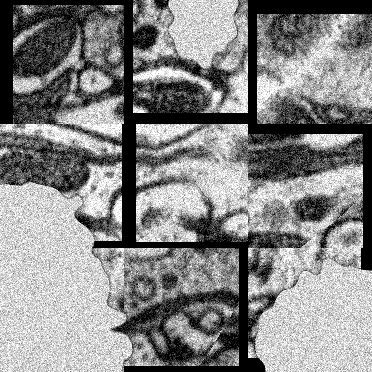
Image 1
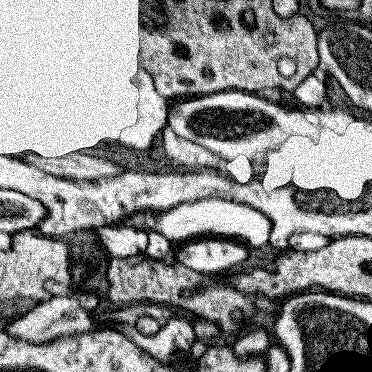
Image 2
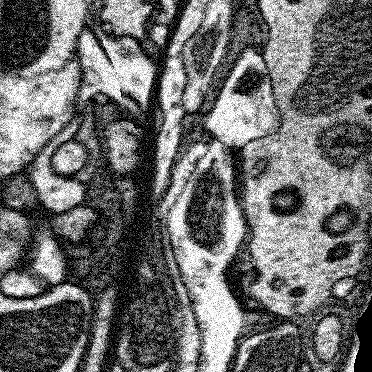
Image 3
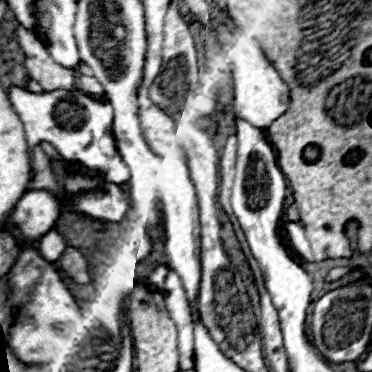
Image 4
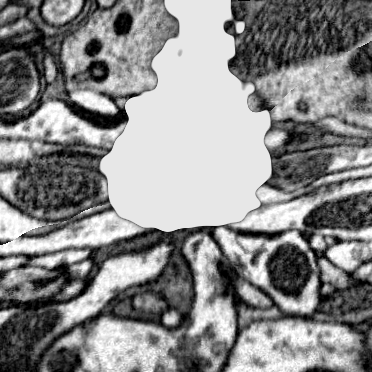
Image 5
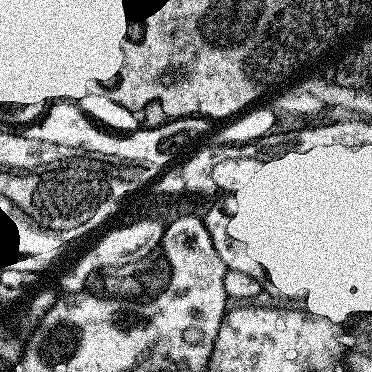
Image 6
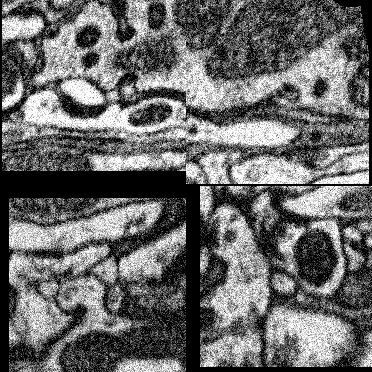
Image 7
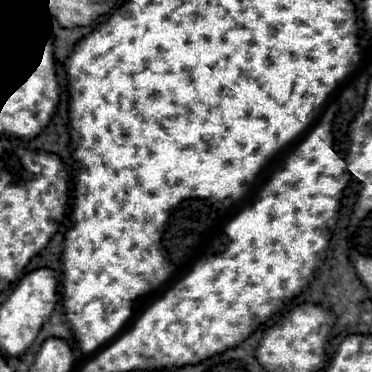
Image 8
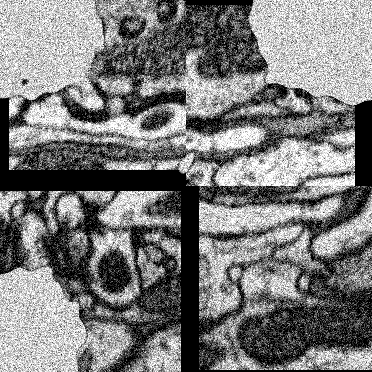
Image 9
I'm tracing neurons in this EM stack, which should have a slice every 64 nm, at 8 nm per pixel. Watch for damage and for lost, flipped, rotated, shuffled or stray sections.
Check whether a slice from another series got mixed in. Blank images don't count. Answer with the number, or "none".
8

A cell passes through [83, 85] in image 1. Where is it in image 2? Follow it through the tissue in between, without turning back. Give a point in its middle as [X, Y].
[310, 93]

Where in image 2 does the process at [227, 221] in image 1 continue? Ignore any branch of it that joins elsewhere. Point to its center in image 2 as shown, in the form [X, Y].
[124, 242]

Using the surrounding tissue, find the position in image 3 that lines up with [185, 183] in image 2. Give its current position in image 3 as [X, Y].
[164, 162]

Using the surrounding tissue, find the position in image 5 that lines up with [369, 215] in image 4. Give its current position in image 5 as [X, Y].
[101, 27]

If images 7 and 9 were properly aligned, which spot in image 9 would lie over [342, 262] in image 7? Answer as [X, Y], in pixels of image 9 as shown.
[140, 277]

